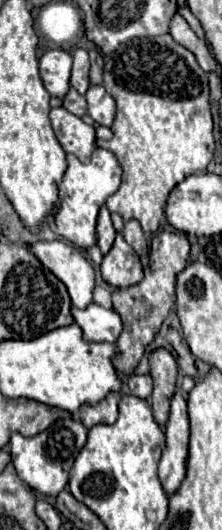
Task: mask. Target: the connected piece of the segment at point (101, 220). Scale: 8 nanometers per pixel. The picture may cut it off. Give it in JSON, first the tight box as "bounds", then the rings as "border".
{"bounds":[97,206,115,254],"border":[[[103,206],[99,210],[99,218],[97,218],[97,246],[101,248],[103,254],[107,254],[113,246],[113,240],[115,240],[115,228],[111,224],[111,218],[109,218],[109,210]]]}

